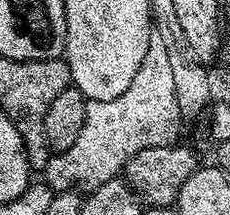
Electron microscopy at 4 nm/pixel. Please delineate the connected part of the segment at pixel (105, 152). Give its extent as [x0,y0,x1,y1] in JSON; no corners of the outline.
[43,48,183,192]

